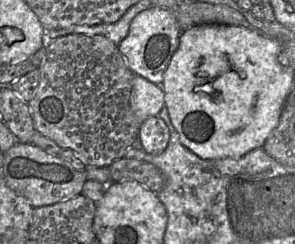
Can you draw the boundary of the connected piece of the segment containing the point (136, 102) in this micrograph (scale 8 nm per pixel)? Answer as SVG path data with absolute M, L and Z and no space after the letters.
M135 74L132 83L131 105L141 124L147 118L159 115L165 105L164 90L160 85Z

